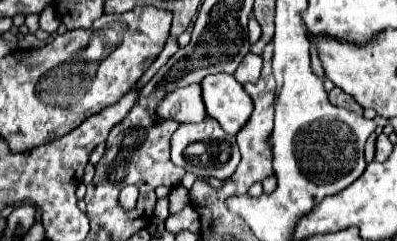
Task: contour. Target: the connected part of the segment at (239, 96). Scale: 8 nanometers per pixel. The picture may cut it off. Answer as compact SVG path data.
M210 74L202 78L202 100L206 114L218 120L228 134L236 134L252 114L252 100L242 84L230 74Z

